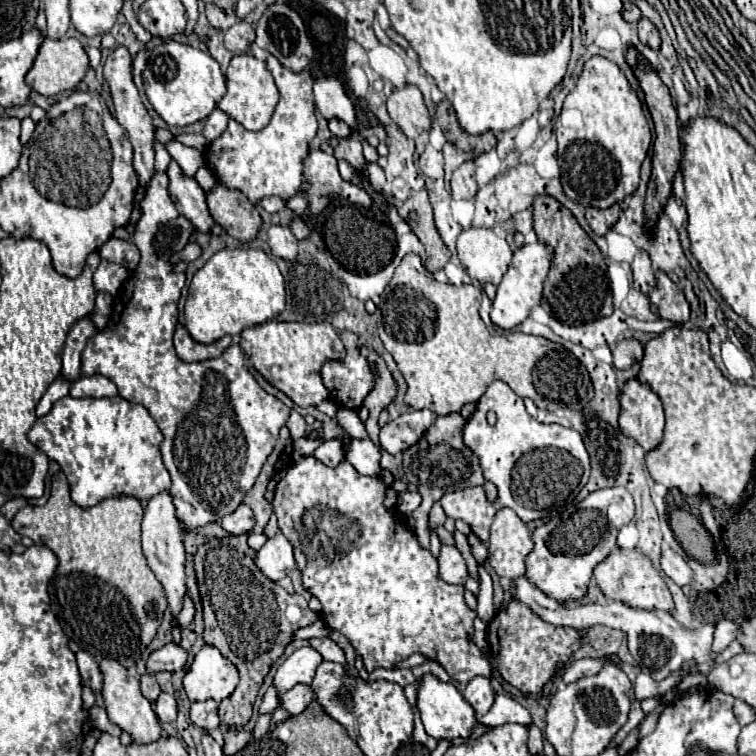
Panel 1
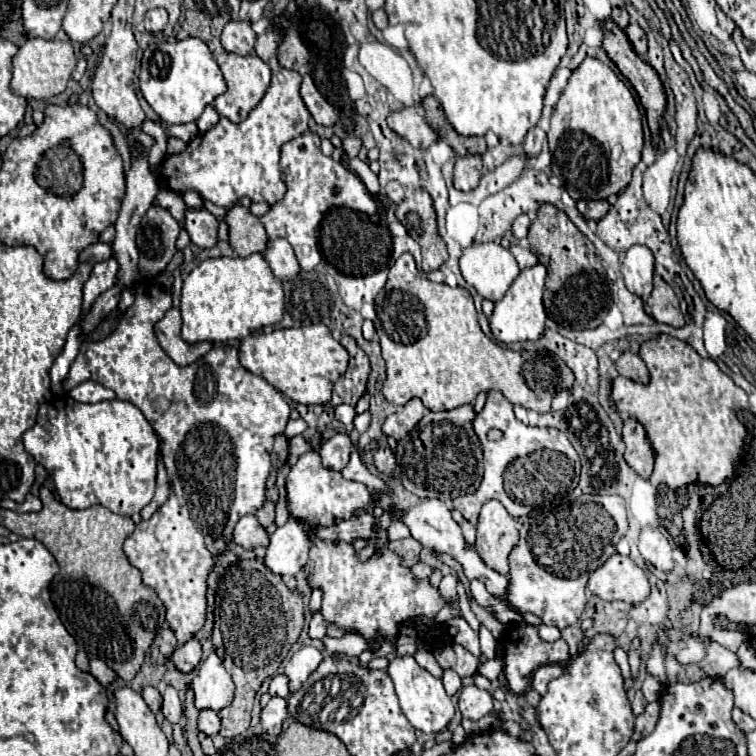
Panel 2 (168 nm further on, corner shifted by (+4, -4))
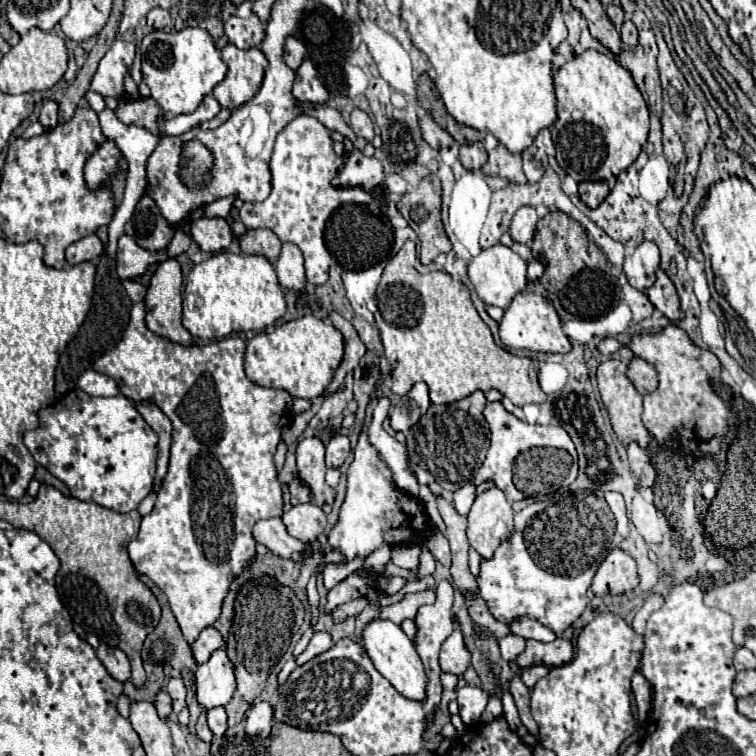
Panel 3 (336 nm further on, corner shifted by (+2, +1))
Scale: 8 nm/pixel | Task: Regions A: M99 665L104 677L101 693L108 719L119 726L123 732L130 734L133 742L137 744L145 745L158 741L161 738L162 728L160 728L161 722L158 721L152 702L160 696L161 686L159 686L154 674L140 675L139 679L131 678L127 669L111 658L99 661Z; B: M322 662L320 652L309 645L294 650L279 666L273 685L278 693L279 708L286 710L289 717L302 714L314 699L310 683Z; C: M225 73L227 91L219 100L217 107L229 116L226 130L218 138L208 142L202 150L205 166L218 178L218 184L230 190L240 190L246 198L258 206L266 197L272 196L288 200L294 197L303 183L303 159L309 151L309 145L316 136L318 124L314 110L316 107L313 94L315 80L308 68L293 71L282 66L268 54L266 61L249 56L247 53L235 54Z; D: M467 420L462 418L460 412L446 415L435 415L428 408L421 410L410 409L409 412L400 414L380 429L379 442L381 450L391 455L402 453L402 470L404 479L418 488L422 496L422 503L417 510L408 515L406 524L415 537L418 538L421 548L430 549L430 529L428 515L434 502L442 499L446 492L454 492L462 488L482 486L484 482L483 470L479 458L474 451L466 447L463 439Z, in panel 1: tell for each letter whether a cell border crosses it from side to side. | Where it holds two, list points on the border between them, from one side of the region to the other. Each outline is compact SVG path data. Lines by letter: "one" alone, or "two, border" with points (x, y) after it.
A: two, border (139, 679), (140, 691), (151, 703)
B: two, border (309, 685), (307, 683), (297, 683), (278, 695)
C: two, border (265, 61), (278, 90), (278, 99), (269, 120), (260, 129), (251, 130), (229, 118)
D: two, border (435, 415), (421, 436), (400, 452)

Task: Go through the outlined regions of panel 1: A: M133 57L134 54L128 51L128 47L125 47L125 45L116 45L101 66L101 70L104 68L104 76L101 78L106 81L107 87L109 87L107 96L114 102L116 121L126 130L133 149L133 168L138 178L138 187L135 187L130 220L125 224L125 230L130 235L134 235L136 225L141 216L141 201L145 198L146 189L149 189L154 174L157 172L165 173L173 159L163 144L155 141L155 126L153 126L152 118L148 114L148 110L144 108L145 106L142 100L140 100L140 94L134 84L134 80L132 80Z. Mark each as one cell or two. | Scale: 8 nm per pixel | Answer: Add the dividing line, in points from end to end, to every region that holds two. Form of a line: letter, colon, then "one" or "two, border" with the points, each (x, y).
A: two, border (155, 141), (153, 143), (154, 168), (157, 171)

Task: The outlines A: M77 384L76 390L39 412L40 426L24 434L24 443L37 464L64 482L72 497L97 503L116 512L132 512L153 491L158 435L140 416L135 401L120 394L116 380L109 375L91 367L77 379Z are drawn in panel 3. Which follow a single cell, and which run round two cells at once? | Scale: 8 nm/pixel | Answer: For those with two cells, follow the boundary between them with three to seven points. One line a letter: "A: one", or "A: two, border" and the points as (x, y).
A: two, border (77, 388), (81, 388), (93, 395), (107, 396), (119, 394)

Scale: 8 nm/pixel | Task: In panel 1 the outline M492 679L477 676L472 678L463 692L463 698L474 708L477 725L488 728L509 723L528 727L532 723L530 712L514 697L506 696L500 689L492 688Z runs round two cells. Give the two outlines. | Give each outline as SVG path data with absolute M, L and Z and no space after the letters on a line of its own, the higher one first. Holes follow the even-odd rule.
M477 676L472 678L463 692L463 698L474 708L478 716L482 716L490 710L494 704L496 688L490 686L493 683L492 679Z
M496 689L494 704L486 714L476 715L476 722L477 725L481 724L488 726L488 728L509 723L522 724L522 726L528 727L532 723L532 718L530 712L514 697L506 696L500 689Z

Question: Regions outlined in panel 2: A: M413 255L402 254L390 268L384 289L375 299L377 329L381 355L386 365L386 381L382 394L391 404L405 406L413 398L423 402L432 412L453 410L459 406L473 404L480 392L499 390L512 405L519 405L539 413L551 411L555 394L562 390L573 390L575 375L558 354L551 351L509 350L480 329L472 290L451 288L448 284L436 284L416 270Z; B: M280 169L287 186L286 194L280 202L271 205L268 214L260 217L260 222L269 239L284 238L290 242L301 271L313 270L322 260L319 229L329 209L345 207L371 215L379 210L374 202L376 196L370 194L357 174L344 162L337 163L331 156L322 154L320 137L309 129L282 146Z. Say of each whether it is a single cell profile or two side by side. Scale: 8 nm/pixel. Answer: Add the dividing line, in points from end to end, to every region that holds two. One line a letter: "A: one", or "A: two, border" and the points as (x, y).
A: one
B: one

